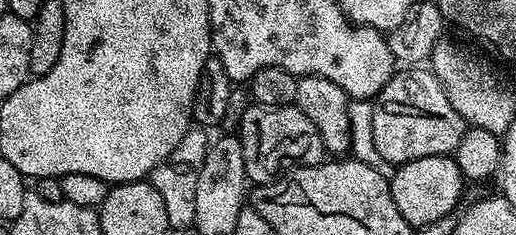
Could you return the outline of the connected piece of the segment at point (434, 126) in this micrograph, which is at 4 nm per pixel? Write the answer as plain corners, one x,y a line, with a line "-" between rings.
414,66
409,70
411,72
399,71
393,76
373,101
372,139
381,158
390,166
407,164
416,158
449,156
456,150
456,146
460,146
460,138
468,127
462,116
456,114
452,102
448,102
448,94
442,83
434,77
433,71
422,66

